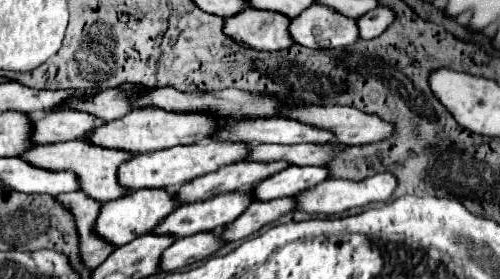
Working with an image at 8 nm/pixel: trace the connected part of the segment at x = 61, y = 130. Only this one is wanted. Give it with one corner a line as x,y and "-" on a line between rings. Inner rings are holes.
79,110
49,112
45,116
35,118
33,140
35,144
51,144
87,138
87,132
91,132
97,126
97,122
99,120
93,114

